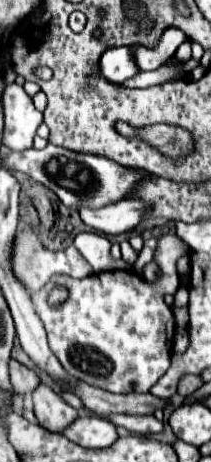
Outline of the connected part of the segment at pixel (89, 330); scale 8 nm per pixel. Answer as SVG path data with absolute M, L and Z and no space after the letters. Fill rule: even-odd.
M173 232L157 240L153 262L159 266L161 276L155 282L133 274L133 270L97 272L81 280L53 274L51 280L31 296L35 312L45 324L49 346L71 376L115 394L149 392L149 388L157 384L171 364L175 334L173 310L165 304L163 296L179 288L175 264L187 254L185 248L183 240ZM57 284L69 288L69 300L59 308L51 308L47 294Z

